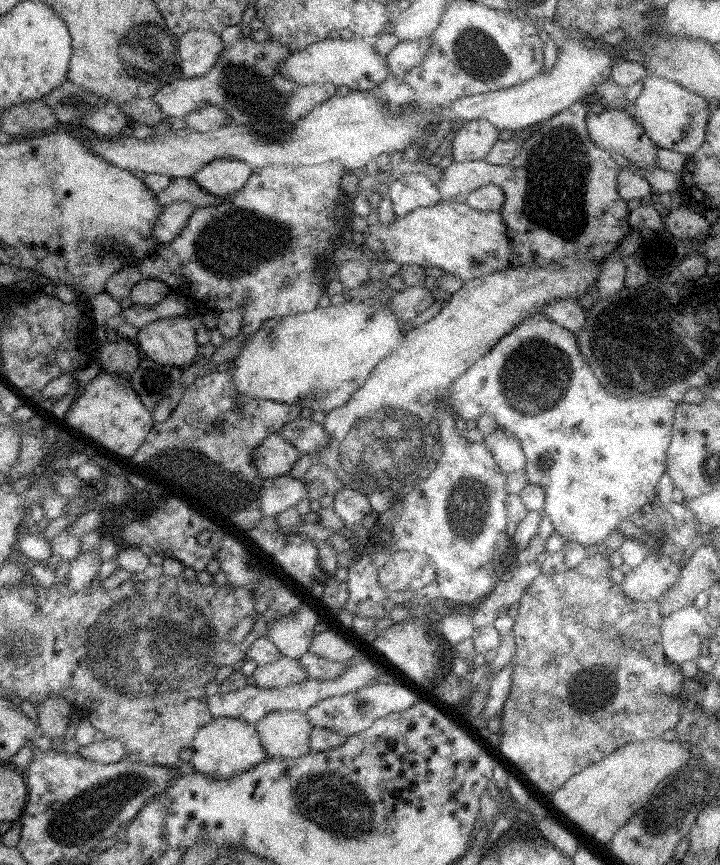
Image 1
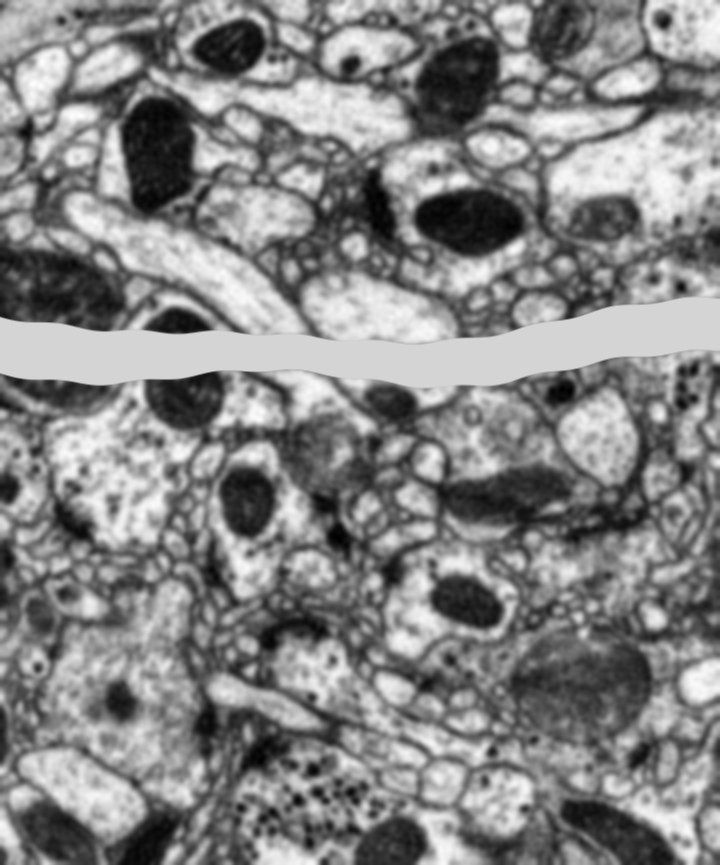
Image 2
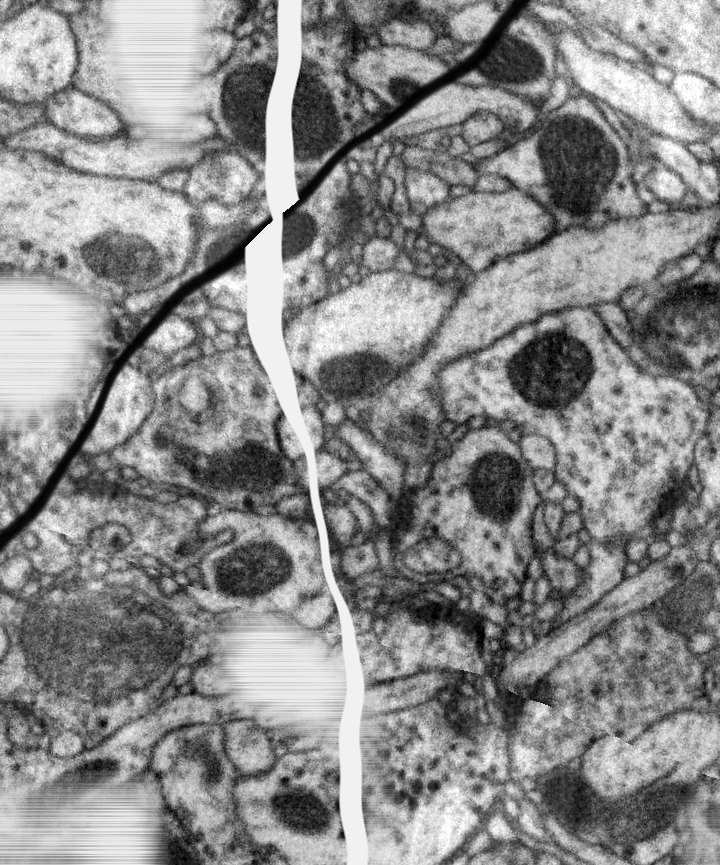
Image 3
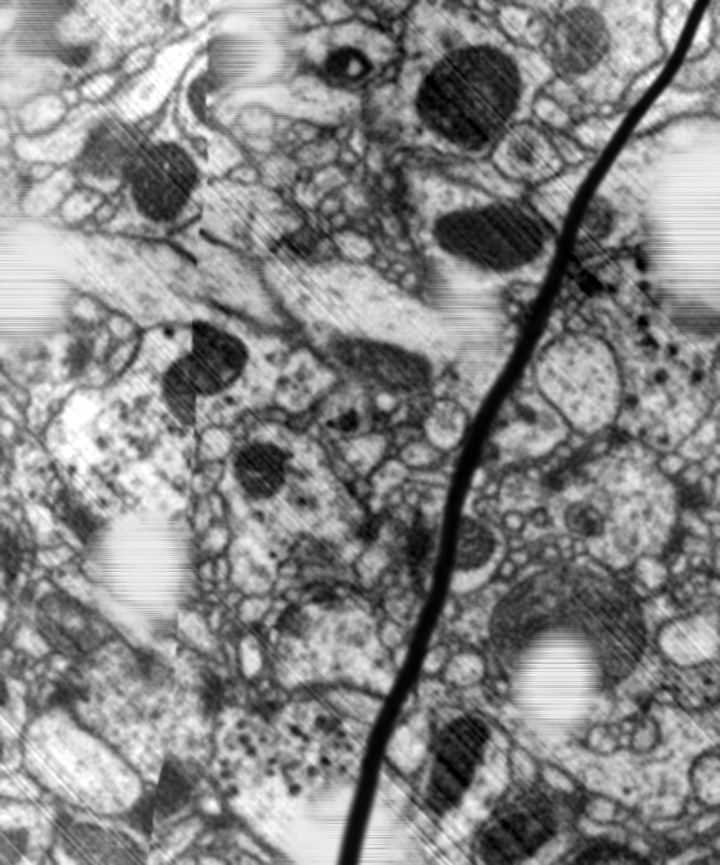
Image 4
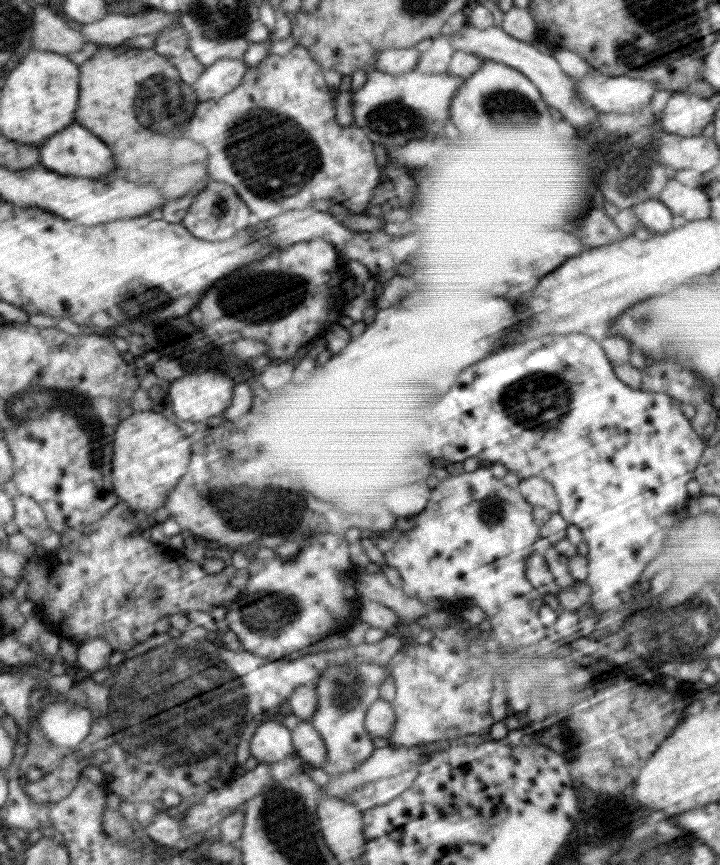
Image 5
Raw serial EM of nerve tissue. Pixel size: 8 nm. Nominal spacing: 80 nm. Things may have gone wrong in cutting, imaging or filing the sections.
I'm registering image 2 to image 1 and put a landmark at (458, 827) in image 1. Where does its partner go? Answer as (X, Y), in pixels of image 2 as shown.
(272, 863)

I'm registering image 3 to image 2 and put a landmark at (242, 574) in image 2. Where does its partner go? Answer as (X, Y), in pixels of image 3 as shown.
(503, 564)

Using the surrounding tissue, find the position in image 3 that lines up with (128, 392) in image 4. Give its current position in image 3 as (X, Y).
(622, 372)

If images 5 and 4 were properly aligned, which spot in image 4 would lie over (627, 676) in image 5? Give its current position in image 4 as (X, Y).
(137, 668)

